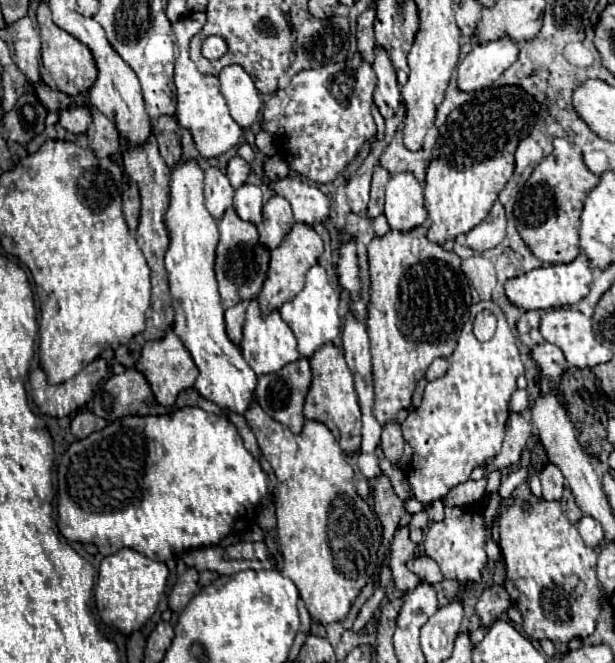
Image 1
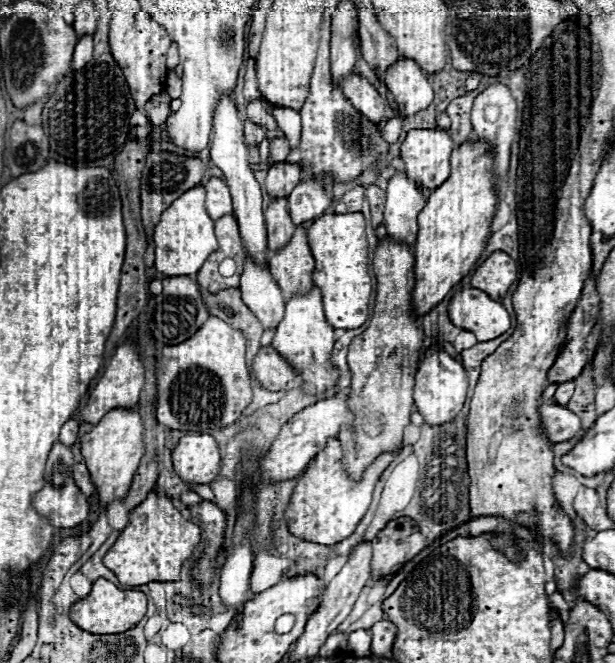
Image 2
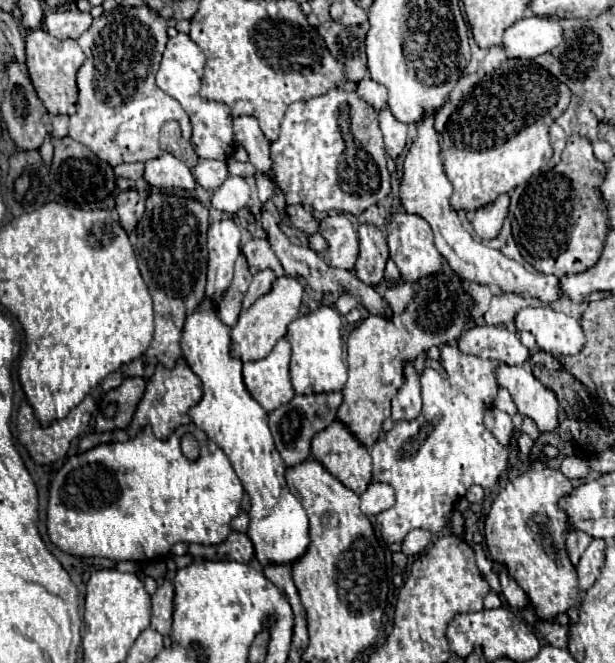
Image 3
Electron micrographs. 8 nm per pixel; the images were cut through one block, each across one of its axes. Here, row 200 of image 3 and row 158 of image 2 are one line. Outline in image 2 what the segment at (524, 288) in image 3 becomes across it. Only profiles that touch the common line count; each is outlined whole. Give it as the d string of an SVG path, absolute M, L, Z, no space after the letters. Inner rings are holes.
M434 128L434 130L410 130L404 144L402 144L400 158L406 164L408 176L420 188L438 188L450 176L450 152L452 152L452 148L454 148L454 144L452 144L452 138L448 136L446 130L440 130L440 128Z

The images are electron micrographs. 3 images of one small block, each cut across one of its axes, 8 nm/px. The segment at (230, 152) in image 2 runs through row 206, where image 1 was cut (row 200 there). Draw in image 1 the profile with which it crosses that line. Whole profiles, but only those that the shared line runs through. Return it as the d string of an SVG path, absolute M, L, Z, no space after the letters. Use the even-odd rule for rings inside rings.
M244 184L234 194L234 210L242 220L262 222L262 190L256 184Z

